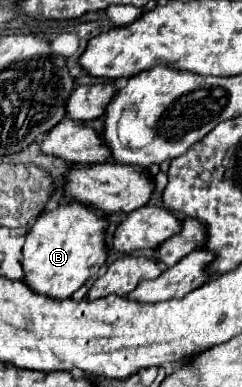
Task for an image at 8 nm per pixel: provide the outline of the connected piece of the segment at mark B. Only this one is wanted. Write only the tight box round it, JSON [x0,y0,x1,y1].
[22,204,108,298]

